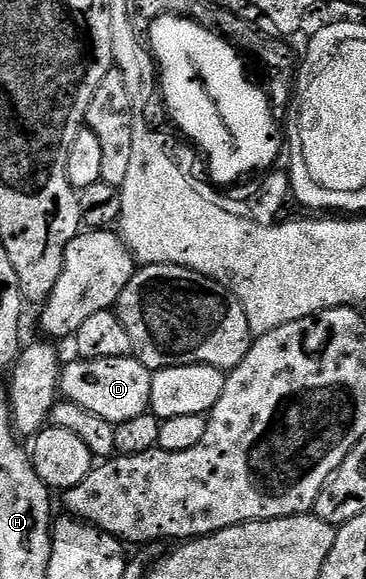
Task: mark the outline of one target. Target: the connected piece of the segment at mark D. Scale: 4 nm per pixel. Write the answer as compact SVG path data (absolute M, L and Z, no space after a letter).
M133 356L98 360L73 358L69 365L62 367L59 392L64 399L83 406L83 410L91 410L91 414L99 414L99 418L116 426L150 411L152 381L153 373Z

